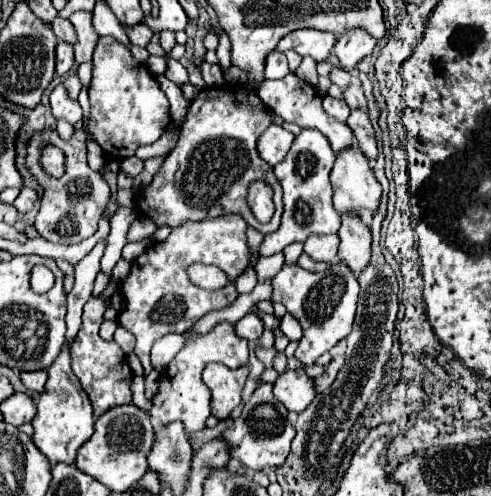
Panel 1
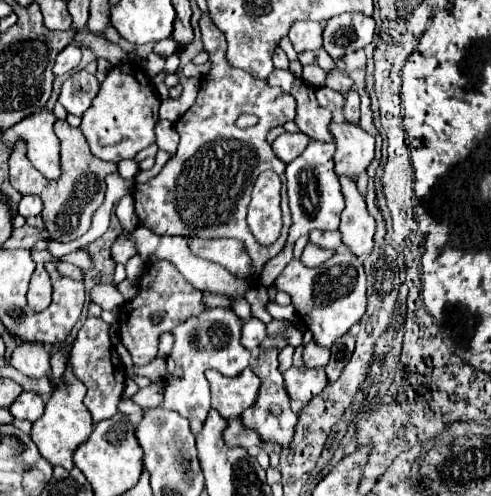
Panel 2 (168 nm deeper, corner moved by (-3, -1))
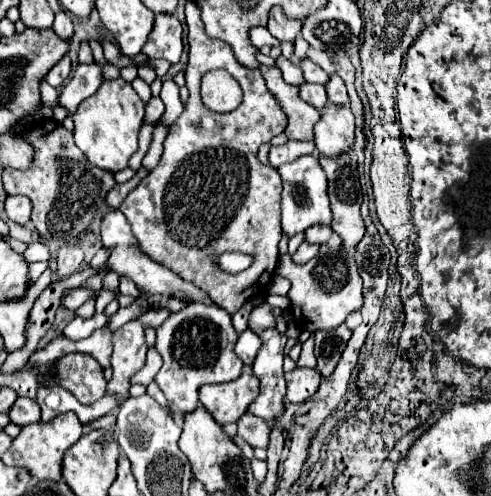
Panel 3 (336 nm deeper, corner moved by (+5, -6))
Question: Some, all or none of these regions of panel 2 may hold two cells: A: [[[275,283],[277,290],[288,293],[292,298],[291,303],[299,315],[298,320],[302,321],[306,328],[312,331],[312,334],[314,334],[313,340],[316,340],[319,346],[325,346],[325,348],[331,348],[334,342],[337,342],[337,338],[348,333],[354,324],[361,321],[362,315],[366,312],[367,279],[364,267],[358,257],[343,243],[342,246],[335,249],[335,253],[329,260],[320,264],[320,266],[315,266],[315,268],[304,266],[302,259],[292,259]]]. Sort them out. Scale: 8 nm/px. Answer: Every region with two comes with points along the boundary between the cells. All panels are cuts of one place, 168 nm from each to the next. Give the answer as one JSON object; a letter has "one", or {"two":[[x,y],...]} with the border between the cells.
{"A":"one"}

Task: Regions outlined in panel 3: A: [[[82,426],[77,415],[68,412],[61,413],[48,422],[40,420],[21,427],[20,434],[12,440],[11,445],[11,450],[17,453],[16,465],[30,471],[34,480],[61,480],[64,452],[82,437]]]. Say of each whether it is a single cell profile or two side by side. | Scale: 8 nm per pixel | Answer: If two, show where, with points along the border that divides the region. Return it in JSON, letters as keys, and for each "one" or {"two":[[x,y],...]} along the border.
{"A":"one"}

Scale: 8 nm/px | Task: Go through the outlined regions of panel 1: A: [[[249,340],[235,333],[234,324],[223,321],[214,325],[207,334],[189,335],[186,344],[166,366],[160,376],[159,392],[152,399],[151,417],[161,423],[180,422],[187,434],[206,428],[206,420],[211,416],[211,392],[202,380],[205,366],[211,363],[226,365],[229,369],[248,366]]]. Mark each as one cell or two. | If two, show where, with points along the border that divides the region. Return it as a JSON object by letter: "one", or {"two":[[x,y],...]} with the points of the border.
{"A":"one"}

